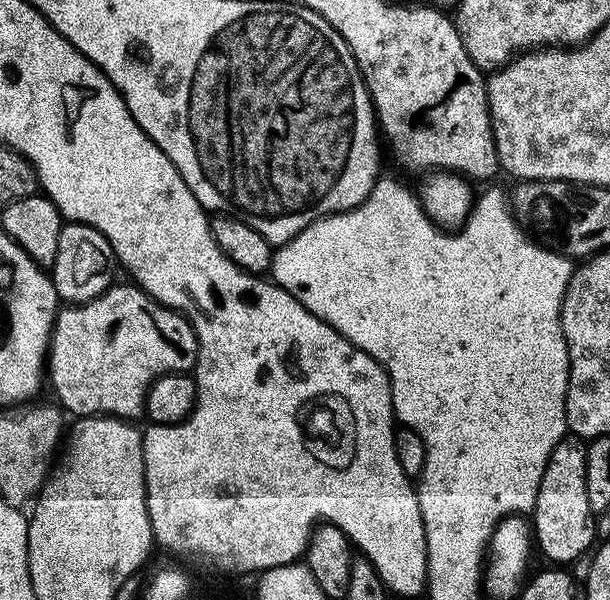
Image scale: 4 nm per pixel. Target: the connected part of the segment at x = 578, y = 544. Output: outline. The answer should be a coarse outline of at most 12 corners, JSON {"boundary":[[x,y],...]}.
{"boundary":[[588,444],[550,450],[530,513],[534,544],[568,566],[592,544]]}

